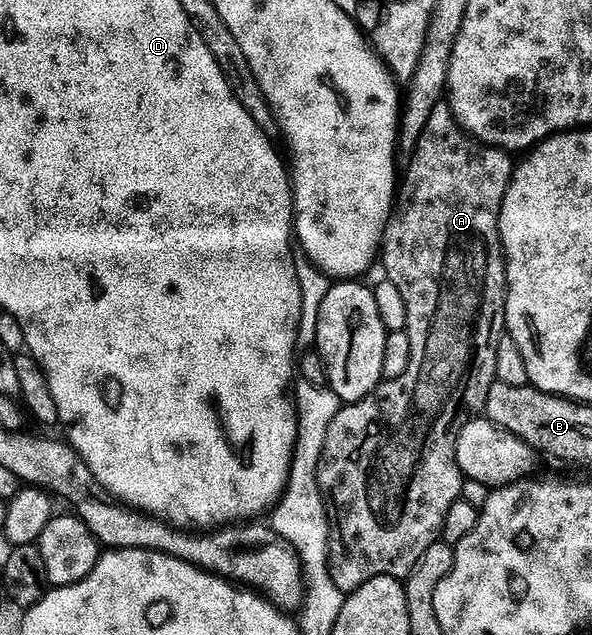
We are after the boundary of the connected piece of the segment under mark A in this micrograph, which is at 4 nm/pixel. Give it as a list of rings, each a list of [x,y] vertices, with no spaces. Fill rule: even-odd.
[[[441,101],[438,102],[436,106],[432,108],[432,112],[429,113],[428,120],[425,121],[424,130],[420,132],[419,139],[416,140],[415,151],[412,152],[411,156],[411,163],[401,175],[400,185],[396,190],[396,205],[390,215],[390,219],[386,225],[386,231],[382,237],[380,266],[382,262],[383,268],[386,269],[386,274],[384,274],[385,281],[396,284],[396,288],[400,288],[400,296],[404,299],[404,304],[408,308],[408,320],[406,321],[405,328],[406,335],[408,336],[408,348],[410,349],[408,352],[408,366],[404,368],[404,372],[400,372],[400,376],[388,378],[379,382],[372,392],[368,392],[360,400],[339,405],[336,416],[332,416],[332,422],[328,424],[328,432],[324,435],[324,446],[320,448],[320,458],[316,464],[316,484],[320,490],[320,496],[326,505],[326,520],[330,525],[330,534],[328,535],[328,542],[326,544],[326,547],[328,548],[328,560],[326,563],[328,564],[328,572],[332,576],[332,584],[336,584],[336,588],[340,588],[344,592],[360,588],[360,584],[364,584],[364,580],[372,580],[372,576],[392,576],[393,578],[405,579],[407,572],[412,568],[412,564],[416,564],[416,560],[420,560],[420,555],[424,553],[424,548],[428,548],[428,544],[439,541],[442,525],[444,524],[444,516],[448,516],[448,508],[452,508],[452,504],[459,501],[462,497],[462,480],[464,475],[461,468],[458,466],[456,448],[454,445],[458,439],[460,428],[485,407],[488,388],[496,381],[494,376],[494,373],[496,372],[496,329],[494,330],[494,325],[496,325],[497,322],[499,325],[500,319],[506,312],[506,259],[502,257],[502,241],[498,235],[498,209],[504,200],[504,192],[510,183],[510,172],[512,169],[512,161],[510,162],[510,158],[511,155],[507,153],[507,151],[500,150],[497,146],[481,145],[478,139],[470,137],[470,135],[459,126],[458,121],[454,119],[454,113],[450,111],[449,105],[447,105],[445,101]]]

